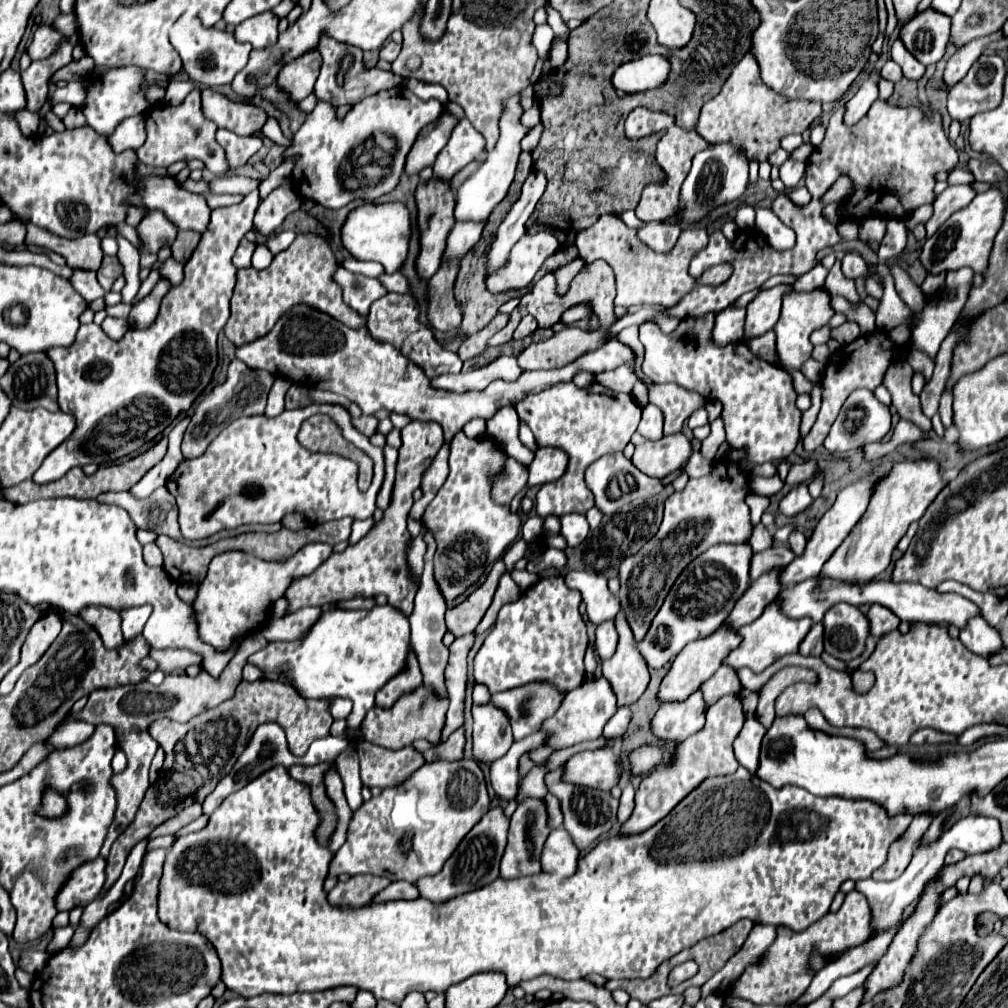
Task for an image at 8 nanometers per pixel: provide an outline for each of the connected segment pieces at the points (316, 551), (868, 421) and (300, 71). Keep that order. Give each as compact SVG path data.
M306 544L286 562L266 562L240 550L228 550L210 562L208 574L198 588L194 600L200 638L218 650L226 650L234 636L262 630L266 624L266 610L280 598L284 588L298 576L312 574L328 556L332 548L328 544Z
M854 390L844 402L844 418L836 418L824 440L824 448L830 452L846 452L852 448L860 448L868 442L882 440L890 432L890 418L892 414L888 406L876 400L876 396L870 390Z
M308 50L302 56L290 60L288 64L282 66L278 74L280 88L288 90L294 102L302 102L314 90L320 64L322 64L322 58L318 50Z

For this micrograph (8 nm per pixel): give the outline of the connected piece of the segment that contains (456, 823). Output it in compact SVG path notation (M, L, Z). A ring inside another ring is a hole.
M456 760L456 762L432 762L424 764L410 780L406 780L400 788L386 788L382 796L372 798L354 812L348 840L336 852L330 862L330 876L338 878L348 872L354 874L386 874L394 880L416 882L416 878L436 874L448 856L456 850L462 838L472 830L472 826L490 810L490 796L484 780L484 772L474 760ZM416 786L420 792L420 816L422 822L428 824L426 832L400 832L392 828L390 822L390 806L394 804L394 796L402 788Z

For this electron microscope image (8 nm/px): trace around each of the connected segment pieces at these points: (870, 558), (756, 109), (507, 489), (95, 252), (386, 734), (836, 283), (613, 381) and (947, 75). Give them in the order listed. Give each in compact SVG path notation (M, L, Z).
M920 460L920 462L902 462L894 464L892 470L878 478L872 486L868 510L856 522L848 538L838 546L832 558L824 564L820 572L822 578L834 578L840 582L864 584L874 580L880 572L884 572L890 564L890 556L896 544L906 534L910 522L918 520L926 508L934 502L934 498L944 488L944 480L938 472L938 464L934 460Z
M746 54L724 82L722 92L702 106L702 114L696 132L710 142L730 142L738 152L744 152L746 160L768 160L780 148L780 140L788 134L802 134L822 114L818 102L786 100L780 94L766 88L760 80L758 64L752 54Z
M464 432L456 434L450 444L450 474L422 516L422 522L428 524L428 528L432 528L436 534L438 550L434 570L448 604L468 586L472 586L518 536L518 516L510 514L508 506L514 496L526 488L528 466L512 456L506 456L500 470L500 460L496 462L498 454L502 452L494 452L494 446L484 440L472 440Z
M22 220L26 224L26 244L44 246L52 252L58 252L66 258L66 264L70 268L86 268L86 270L98 270L102 262L102 250L100 250L100 238L96 234L88 234L76 240L60 238L56 234L50 234L48 230L42 230L38 226L32 226L30 220Z
M420 686L420 690L414 690L412 694L404 694L390 710L384 710L378 706L368 710L366 718L362 720L362 734L364 734L364 740L372 740L374 744L390 750L406 748L420 738L436 746L440 744L442 728L446 722L446 710L448 710L448 700L440 700L426 686Z
M836 260L836 264L830 268L830 274L826 278L826 286L824 286L830 294L842 294L844 298L848 298L852 304L859 304L860 297L856 294L854 280L848 280L842 270L840 270L840 260Z
M620 366L612 372L602 372L596 376L596 382L600 382L602 386L614 390L614 392L624 392L624 394L630 394L634 384L638 382L636 374L628 368L628 366Z
M972 40L966 46L962 46L946 64L944 70L944 82L950 86L954 82L958 82L960 78L964 78L964 74L968 72L968 68L974 64L974 60L982 54L982 50L996 40Z

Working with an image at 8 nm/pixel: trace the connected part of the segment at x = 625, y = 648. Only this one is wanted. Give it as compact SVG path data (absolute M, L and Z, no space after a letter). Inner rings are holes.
M620 608L616 614L616 630L618 630L618 648L616 654L602 662L602 674L612 682L612 690L616 690L618 706L630 706L636 702L650 682L648 666L644 656L640 654L634 634L628 626L626 614Z

